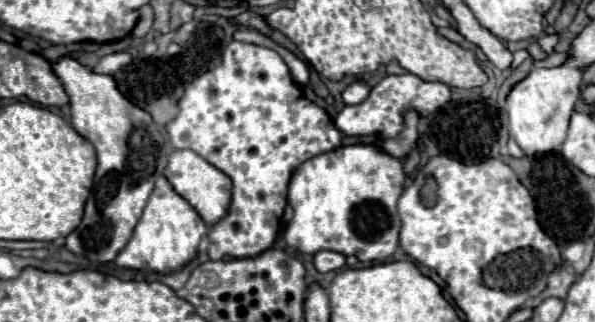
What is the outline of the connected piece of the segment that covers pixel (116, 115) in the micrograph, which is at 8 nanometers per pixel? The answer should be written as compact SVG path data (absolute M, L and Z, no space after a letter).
M61 56L51 66L69 96L73 128L91 140L99 160L85 216L77 230L67 236L65 246L91 262L111 262L123 250L125 242L129 242L129 234L133 234L133 226L153 192L155 178L161 174L159 156L165 148L165 138L153 118L119 92L111 74L97 74L91 66L83 66L71 56Z

